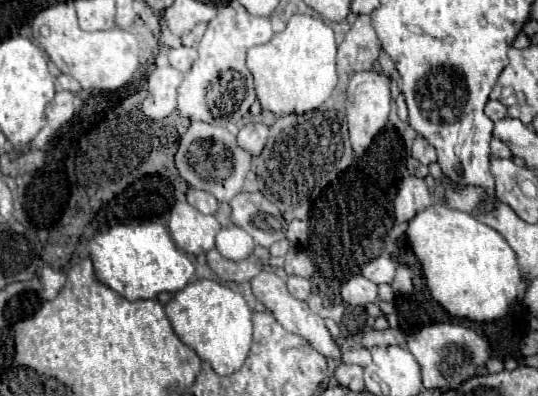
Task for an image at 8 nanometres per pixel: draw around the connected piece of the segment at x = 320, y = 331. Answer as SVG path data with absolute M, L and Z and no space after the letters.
M263 270L259 272L253 280L251 280L251 290L255 294L255 298L259 302L263 302L263 306L275 316L275 320L289 332L295 332L299 336L303 336L305 340L309 340L309 344L313 344L313 348L317 348L323 356L333 356L333 358L341 358L341 350L337 344L331 342L331 334L325 326L325 322L315 314L311 312L311 308L307 306L307 302L303 300L297 300L295 296L289 294L287 286L285 286L285 280L281 280L275 272L269 272L269 270Z

